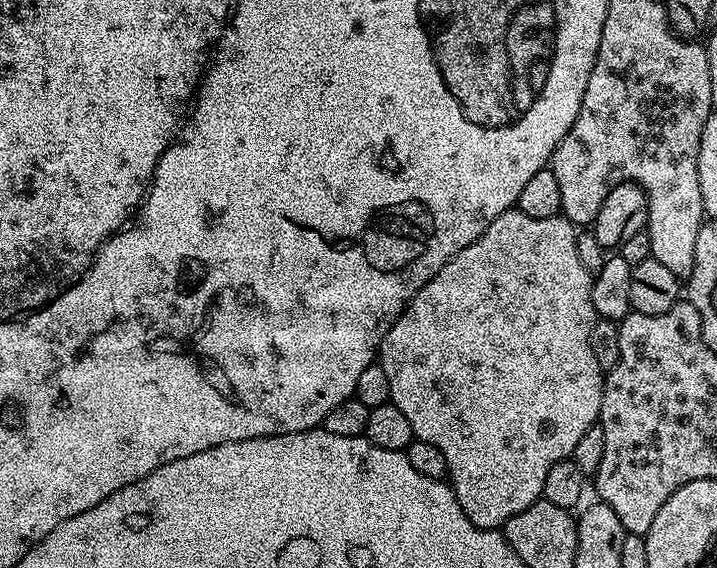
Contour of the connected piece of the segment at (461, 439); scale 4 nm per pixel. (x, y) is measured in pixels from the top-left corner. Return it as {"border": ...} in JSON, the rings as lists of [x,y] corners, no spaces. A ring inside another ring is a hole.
{"border":[[[517,207],[498,214],[498,218],[486,226],[479,238],[470,242],[470,246],[461,248],[460,253],[450,258],[442,270],[438,270],[438,274],[434,274],[434,278],[430,278],[430,282],[426,282],[426,286],[414,294],[414,298],[405,305],[403,312],[397,315],[390,330],[381,339],[378,362],[382,370],[386,370],[386,378],[390,378],[390,403],[406,414],[415,439],[430,442],[430,446],[438,446],[438,450],[442,450],[452,495],[458,498],[466,518],[475,528],[499,529],[510,518],[514,518],[514,514],[541,499],[550,466],[554,466],[554,462],[569,459],[582,434],[597,427],[606,374],[598,366],[594,350],[590,350],[590,330],[594,330],[598,317],[592,301],[593,273],[588,272],[586,266],[582,266],[582,258],[578,258],[577,235],[577,225],[563,214],[554,218],[530,218],[530,214],[522,214]]]}

